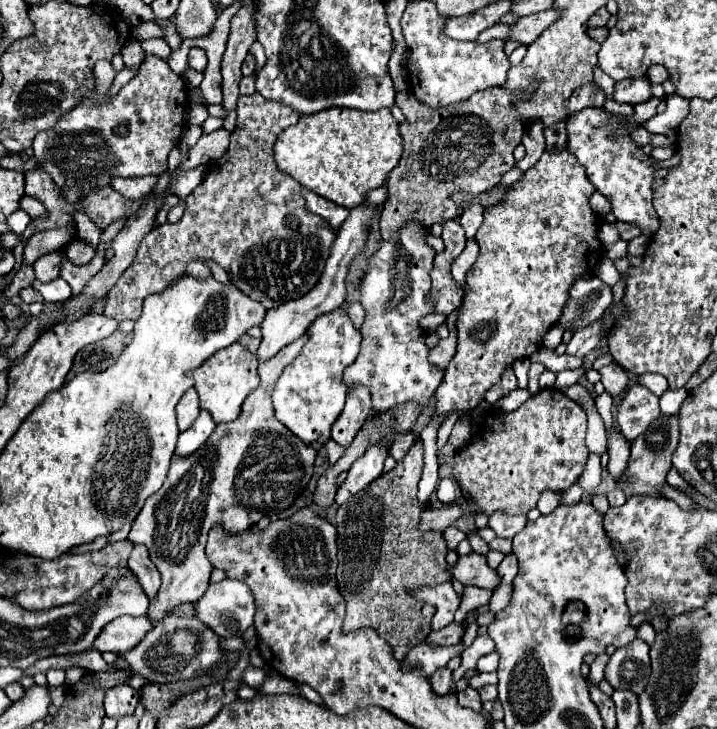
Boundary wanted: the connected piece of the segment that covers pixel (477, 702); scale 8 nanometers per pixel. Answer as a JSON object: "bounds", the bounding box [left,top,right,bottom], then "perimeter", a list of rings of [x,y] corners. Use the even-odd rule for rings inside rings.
{"bounds":[457,688,481,712],"perimeter":[[[467,688],[467,690],[457,692],[457,700],[459,700],[459,706],[471,708],[473,712],[481,712],[481,698],[475,688]]]}

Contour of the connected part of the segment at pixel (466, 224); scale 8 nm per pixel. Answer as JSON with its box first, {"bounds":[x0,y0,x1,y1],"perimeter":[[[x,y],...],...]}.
{"bounds":[459,204,483,238],"perimeter":[[[475,204],[471,206],[471,210],[467,210],[467,212],[459,218],[459,224],[465,228],[467,238],[473,238],[475,232],[479,230],[479,226],[483,223],[483,212],[483,207]]]}

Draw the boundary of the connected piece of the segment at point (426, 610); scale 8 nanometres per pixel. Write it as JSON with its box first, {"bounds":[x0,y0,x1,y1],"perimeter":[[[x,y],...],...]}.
{"bounds":[337,436,447,660],"perimeter":[[[417,436],[415,446],[411,446],[411,452],[403,456],[397,466],[381,474],[367,490],[355,494],[349,498],[347,504],[339,506],[337,510],[337,588],[347,604],[347,614],[343,620],[343,634],[349,634],[359,628],[373,628],[379,632],[379,636],[391,644],[393,656],[397,660],[405,660],[411,648],[421,644],[425,636],[431,632],[431,618],[435,614],[433,606],[421,604],[415,598],[411,598],[409,590],[415,586],[435,586],[447,582],[447,546],[443,542],[441,534],[435,532],[421,532],[419,530],[419,514],[423,512],[423,506],[417,502],[417,482],[423,472],[423,440]]]}

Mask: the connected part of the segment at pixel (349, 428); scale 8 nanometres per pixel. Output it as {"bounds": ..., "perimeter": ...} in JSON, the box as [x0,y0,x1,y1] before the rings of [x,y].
{"bounds":[331,386,371,448],"perimeter":[[[355,386],[355,390],[349,390],[345,408],[335,420],[335,426],[331,426],[331,438],[347,448],[369,414],[371,414],[371,394],[367,394],[365,386]]]}

